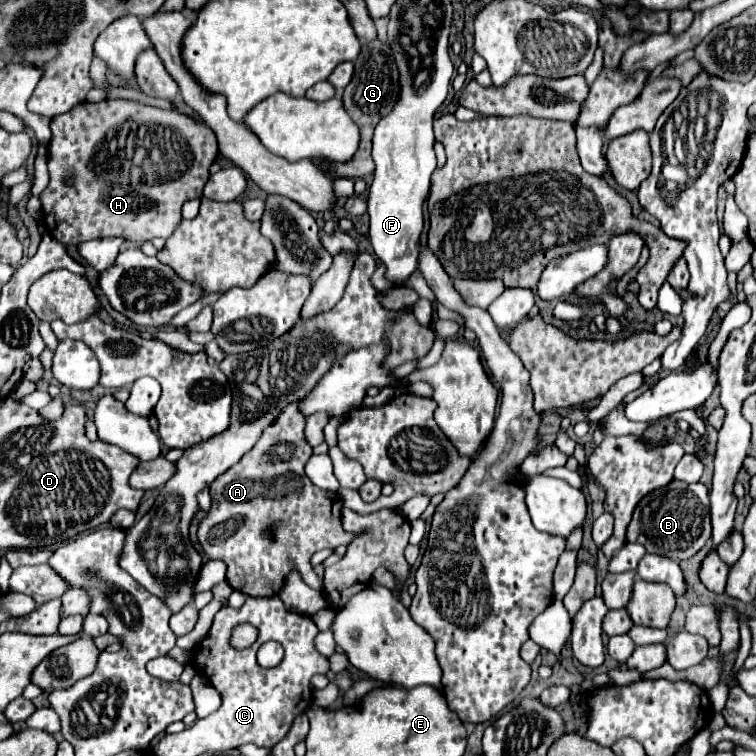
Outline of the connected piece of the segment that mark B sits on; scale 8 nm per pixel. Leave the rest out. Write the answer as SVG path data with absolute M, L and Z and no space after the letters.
M670 482L668 486L644 496L644 502L636 506L632 522L628 526L628 542L640 542L652 554L662 554L672 560L692 558L704 548L710 534L710 500L708 488L702 482Z

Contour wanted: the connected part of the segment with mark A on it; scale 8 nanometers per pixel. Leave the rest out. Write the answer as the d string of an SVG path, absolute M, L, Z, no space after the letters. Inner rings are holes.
M290 402L284 406L272 426L268 426L254 448L240 458L236 466L232 466L226 474L222 474L212 486L212 510L202 520L198 528L198 540L204 552L210 558L220 558L228 564L228 584L244 592L246 596L274 596L284 586L284 578L288 568L298 568L304 582L322 592L324 582L316 576L310 558L324 548L336 548L348 544L354 534L348 534L340 524L340 496L336 492L322 490L310 482L304 474L304 466L312 456L312 446L304 438L306 420L298 412L298 402ZM268 526L276 526L274 536L264 536L262 530Z

